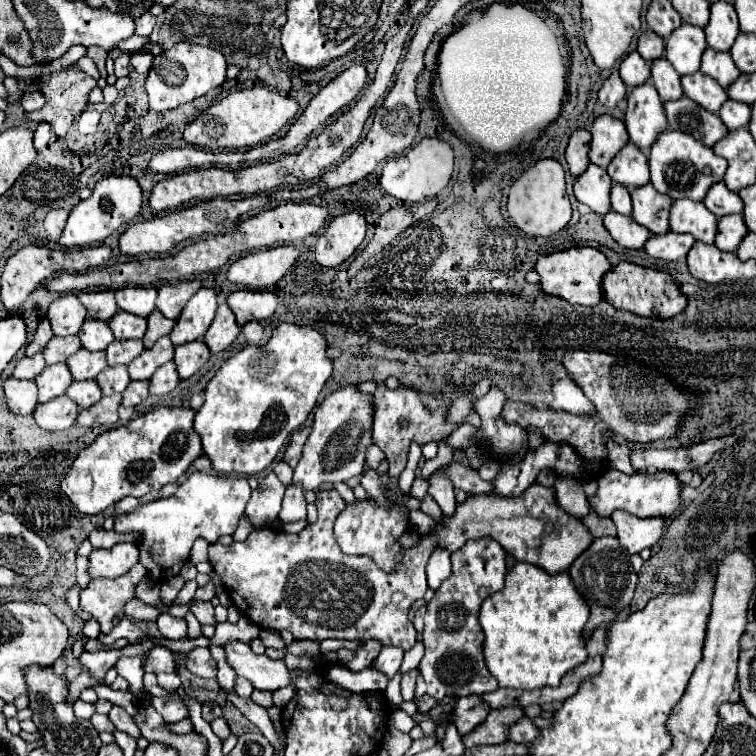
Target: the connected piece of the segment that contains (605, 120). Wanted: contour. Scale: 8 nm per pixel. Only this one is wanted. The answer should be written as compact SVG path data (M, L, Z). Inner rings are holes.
M597 116L591 126L591 136L589 160L601 168L607 168L613 156L629 142L625 124L613 116Z

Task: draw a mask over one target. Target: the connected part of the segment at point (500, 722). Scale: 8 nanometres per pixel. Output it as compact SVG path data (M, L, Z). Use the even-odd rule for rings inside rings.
M501 708L501 710L491 710L485 722L481 722L471 734L463 736L465 748L479 746L479 744L501 744L509 736L511 724L517 720L525 718L523 708Z

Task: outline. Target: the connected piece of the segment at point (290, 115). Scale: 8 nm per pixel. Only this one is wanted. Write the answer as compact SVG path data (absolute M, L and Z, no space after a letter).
M269 88L239 90L201 112L183 132L183 138L203 150L245 150L269 142L287 122L295 120L301 112L299 104L291 96L281 96Z

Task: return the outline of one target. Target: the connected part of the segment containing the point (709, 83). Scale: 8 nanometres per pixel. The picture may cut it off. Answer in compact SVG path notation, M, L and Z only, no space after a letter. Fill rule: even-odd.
M703 72L681 76L681 84L683 84L685 96L695 100L699 106L703 106L709 112L719 112L723 102L729 98L725 96L725 90Z

